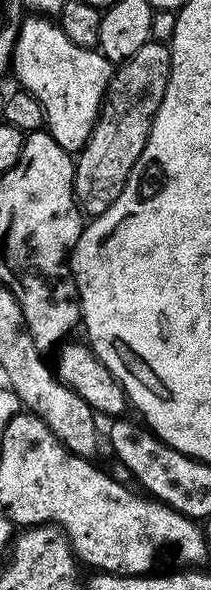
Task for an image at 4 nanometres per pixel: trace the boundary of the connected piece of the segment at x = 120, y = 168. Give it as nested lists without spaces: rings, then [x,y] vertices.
[[[151,40],[121,63],[110,77],[90,138],[77,151],[74,163],[74,198],[83,215],[97,216],[108,212],[120,192],[124,192],[128,176],[140,152],[144,152],[146,137],[168,88],[169,75],[169,45],[165,41]]]

